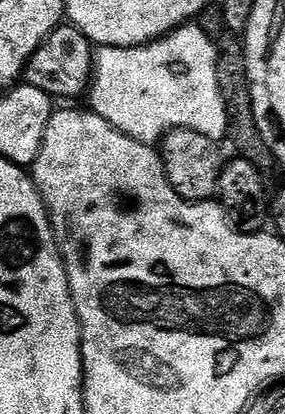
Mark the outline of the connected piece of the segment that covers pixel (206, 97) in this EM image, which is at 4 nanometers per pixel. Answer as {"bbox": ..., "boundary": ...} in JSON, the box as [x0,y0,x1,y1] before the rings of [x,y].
{"bbox":[87,24,228,143],"boundary":[[[186,24],[172,30],[166,38],[149,42],[146,46],[103,46],[96,51],[93,80],[87,91],[88,105],[107,124],[140,142],[160,143],[173,130],[187,128],[214,140],[228,135],[227,108],[219,92],[215,76],[218,47],[197,24]]]}

